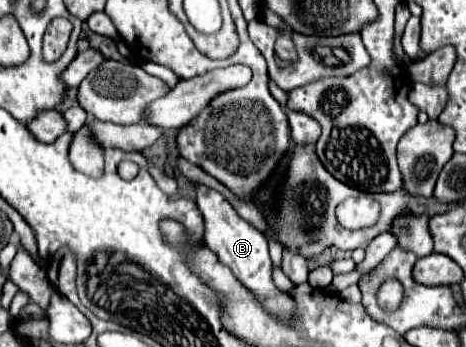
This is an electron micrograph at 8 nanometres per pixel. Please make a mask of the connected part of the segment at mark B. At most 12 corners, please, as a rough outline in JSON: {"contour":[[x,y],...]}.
{"contour":[[197,184],[205,244],[283,322],[267,238],[223,194]]}

